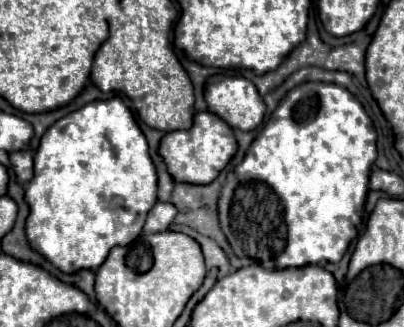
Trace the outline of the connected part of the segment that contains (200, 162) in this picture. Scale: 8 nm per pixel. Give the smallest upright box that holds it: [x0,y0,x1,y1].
[159,112,237,184]

